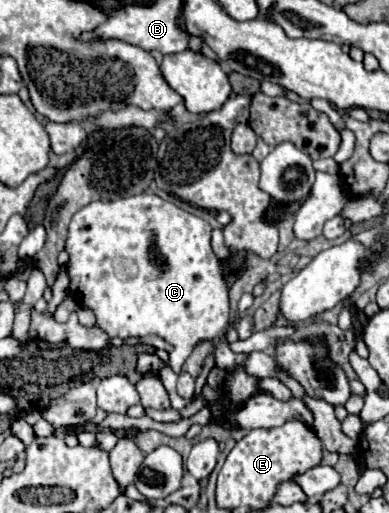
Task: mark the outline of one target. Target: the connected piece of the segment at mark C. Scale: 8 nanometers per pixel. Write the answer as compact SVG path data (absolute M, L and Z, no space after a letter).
M138 194L130 198L120 198L114 202L92 202L78 210L72 216L70 228L68 228L68 240L66 240L66 252L70 254L68 262L68 276L70 276L70 296L84 308L90 308L96 314L98 328L102 328L108 336L158 336L166 340L172 350L168 352L168 364L178 374L186 358L192 354L198 342L212 342L214 356L218 360L218 366L228 372L228 368L236 368L236 364L244 364L244 372L248 376L256 378L276 378L286 388L290 388L294 398L304 400L306 408L314 414L314 432L324 442L324 448L328 452L336 454L358 454L358 442L348 438L340 430L340 422L334 416L334 406L330 406L324 400L316 400L288 376L288 372L280 372L276 368L276 360L270 352L252 352L252 354L236 354L226 344L226 326L228 326L228 286L222 276L220 262L216 254L210 248L210 234L212 226L178 208L172 202L162 200L156 194Z

